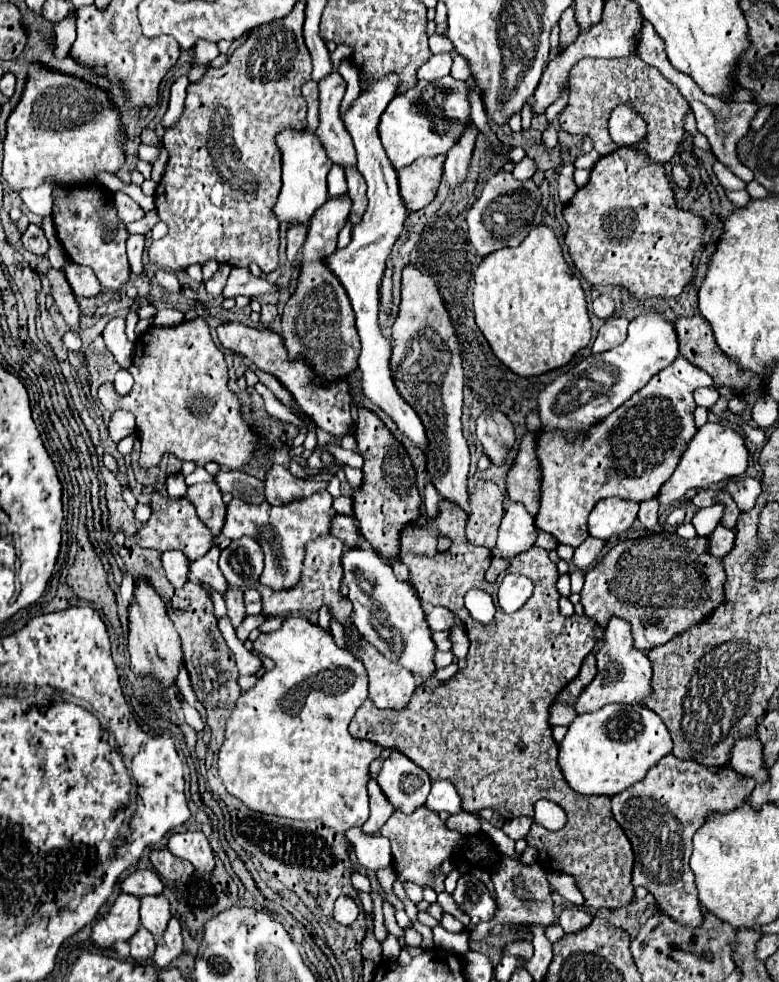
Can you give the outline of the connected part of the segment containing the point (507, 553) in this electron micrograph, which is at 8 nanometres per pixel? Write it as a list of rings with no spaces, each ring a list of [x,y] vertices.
[[[512,502],[506,508],[506,514],[500,524],[498,548],[502,550],[504,560],[512,560],[516,554],[526,552],[538,536],[538,528],[534,526],[534,518],[520,502]]]

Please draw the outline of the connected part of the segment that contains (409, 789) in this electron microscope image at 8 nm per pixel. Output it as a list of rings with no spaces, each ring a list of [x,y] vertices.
[[[392,750],[384,760],[378,784],[396,810],[404,814],[424,806],[430,792],[430,776],[398,750]]]

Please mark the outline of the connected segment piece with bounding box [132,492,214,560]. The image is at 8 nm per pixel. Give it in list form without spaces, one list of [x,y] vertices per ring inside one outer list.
[[[160,492],[150,494],[150,508],[152,514],[144,528],[132,534],[132,540],[142,548],[154,548],[154,550],[182,550],[188,560],[196,560],[204,556],[214,544],[210,530],[202,524],[202,520],[196,514],[196,508],[188,502],[188,498],[168,498]]]

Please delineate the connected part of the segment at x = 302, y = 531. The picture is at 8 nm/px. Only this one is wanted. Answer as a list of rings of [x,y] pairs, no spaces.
[[[326,490],[316,492],[312,498],[296,500],[286,506],[272,506],[268,502],[264,504],[246,504],[240,498],[234,498],[228,504],[226,512],[226,524],[222,528],[222,534],[226,538],[258,538],[262,550],[264,550],[264,572],[260,576],[260,584],[268,586],[270,590],[290,590],[300,582],[300,574],[304,568],[304,550],[306,544],[312,542],[312,538],[320,538],[330,534],[332,516],[336,516],[336,510],[332,506],[332,496]]]

